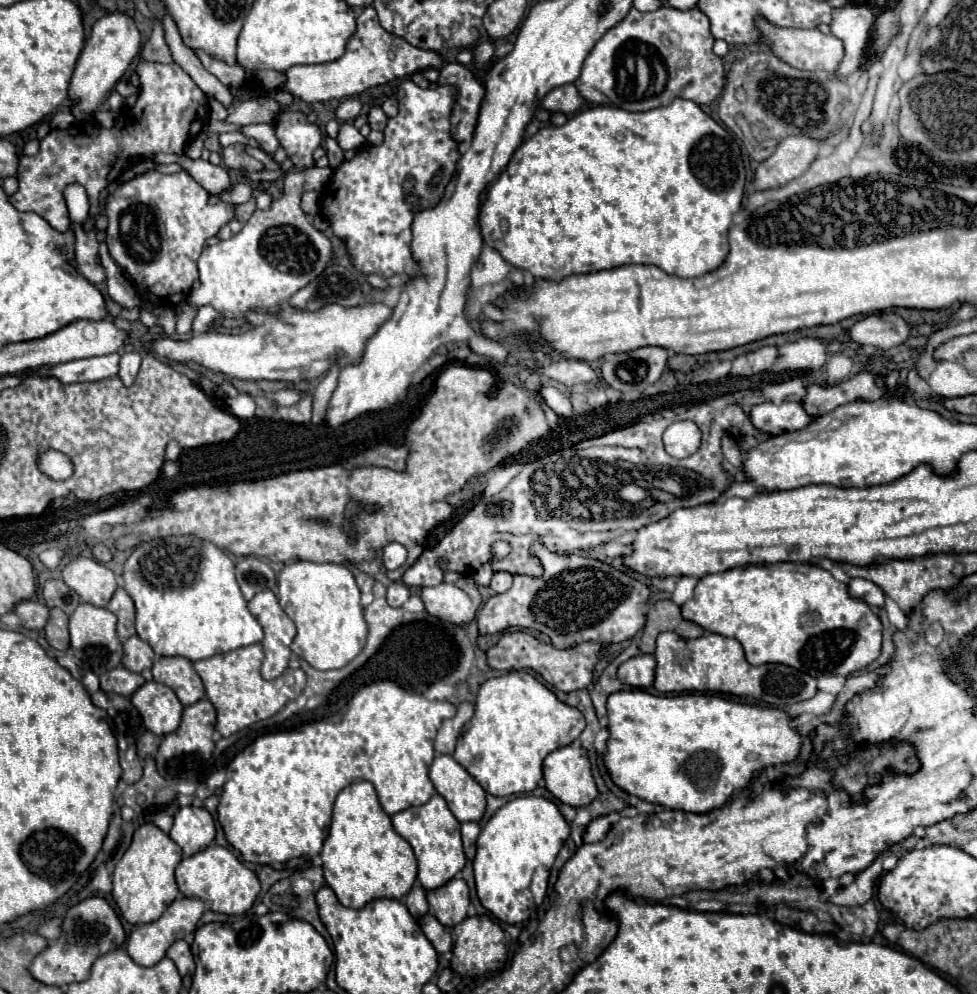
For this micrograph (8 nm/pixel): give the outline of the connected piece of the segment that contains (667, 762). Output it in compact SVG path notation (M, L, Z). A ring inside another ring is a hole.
M618 691L608 697L608 751L604 755L612 781L644 801L688 813L708 813L728 803L740 789L746 789L754 773L768 767L792 763L800 755L802 737L790 725L792 717L782 709L764 709L728 701L712 693L652 695L648 691Z

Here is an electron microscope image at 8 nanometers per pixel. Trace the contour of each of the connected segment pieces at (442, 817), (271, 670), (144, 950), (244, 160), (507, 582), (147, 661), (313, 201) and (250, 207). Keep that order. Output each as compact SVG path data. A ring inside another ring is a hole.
M436 793L428 803L420 807L410 807L406 811L394 813L392 825L412 845L418 859L418 881L424 889L436 889L462 871L466 857L462 851L460 821L452 815L442 795Z
M266 589L264 593L256 593L256 597L248 603L248 609L264 629L262 647L266 657L262 663L262 677L276 679L288 667L290 643L296 635L294 621L284 613L270 589Z
M182 897L182 899L176 899L164 913L158 921L152 921L152 923L146 923L146 925L140 925L136 927L130 937L128 937L128 955L138 963L138 965L144 965L144 967L152 967L156 965L158 961L162 961L166 957L166 949L180 937L186 937L188 933L196 931L198 927L198 921L202 917L206 909L206 903L202 899L190 899L190 897Z
M230 145L230 147L224 147L222 149L222 161L228 169L234 169L234 171L262 171L264 165L260 161L254 161L246 151L244 145Z
M494 573L490 587L492 587L496 593L508 591L508 589L512 587L512 575L510 575L510 573Z
M130 637L124 641L124 659L122 665L130 671L144 671L150 669L154 663L154 651L146 641L140 641L140 637Z
M306 191L301 196L301 208L307 215L316 215L319 213L320 194L316 191Z
M254 190L253 196L248 201L248 203L242 203L242 205L234 205L234 213L236 213L236 219L240 221L240 223L246 223L250 217L252 217L252 213L254 213L254 209L256 209L256 197L260 195L262 190Z

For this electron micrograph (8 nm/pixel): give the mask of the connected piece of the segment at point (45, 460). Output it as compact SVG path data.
M48 451L48 453L44 453L44 457L40 457L40 469L42 469L42 473L46 473L48 477L52 477L56 481L68 479L74 471L68 457L64 457L64 453L56 453L56 451Z

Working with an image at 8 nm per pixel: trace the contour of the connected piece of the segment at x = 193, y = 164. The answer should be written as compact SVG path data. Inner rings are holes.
M182 157L182 167L194 177L194 181L198 185L202 185L210 195L220 195L224 191L228 191L232 187L230 183L230 175L226 169L222 169L220 165L212 165L210 161L202 161L202 159L188 159Z

